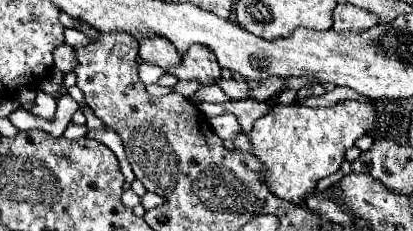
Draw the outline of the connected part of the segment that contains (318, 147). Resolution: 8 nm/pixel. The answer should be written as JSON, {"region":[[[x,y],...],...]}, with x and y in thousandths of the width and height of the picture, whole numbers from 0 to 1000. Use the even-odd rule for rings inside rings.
{"region":[[[838,433],[823,450],[809,450],[799,468],[746,468],[726,450],[668,450],[659,459],[654,494],[634,502],[630,519],[615,528],[610,571],[600,580],[600,606],[610,623],[610,667],[634,701],[639,736],[625,745],[634,788],[644,788],[649,823],[707,883],[731,883],[746,840],[765,823],[770,779],[809,753],[823,710],[833,701],[833,667],[843,641],[857,632],[867,597],[877,597],[906,537],[906,442],[862,442],[862,433]]]}

